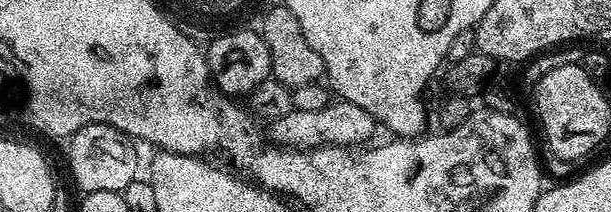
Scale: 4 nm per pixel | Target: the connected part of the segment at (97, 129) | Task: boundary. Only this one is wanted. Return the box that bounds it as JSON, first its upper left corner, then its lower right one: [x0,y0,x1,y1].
[66,122,139,194]

